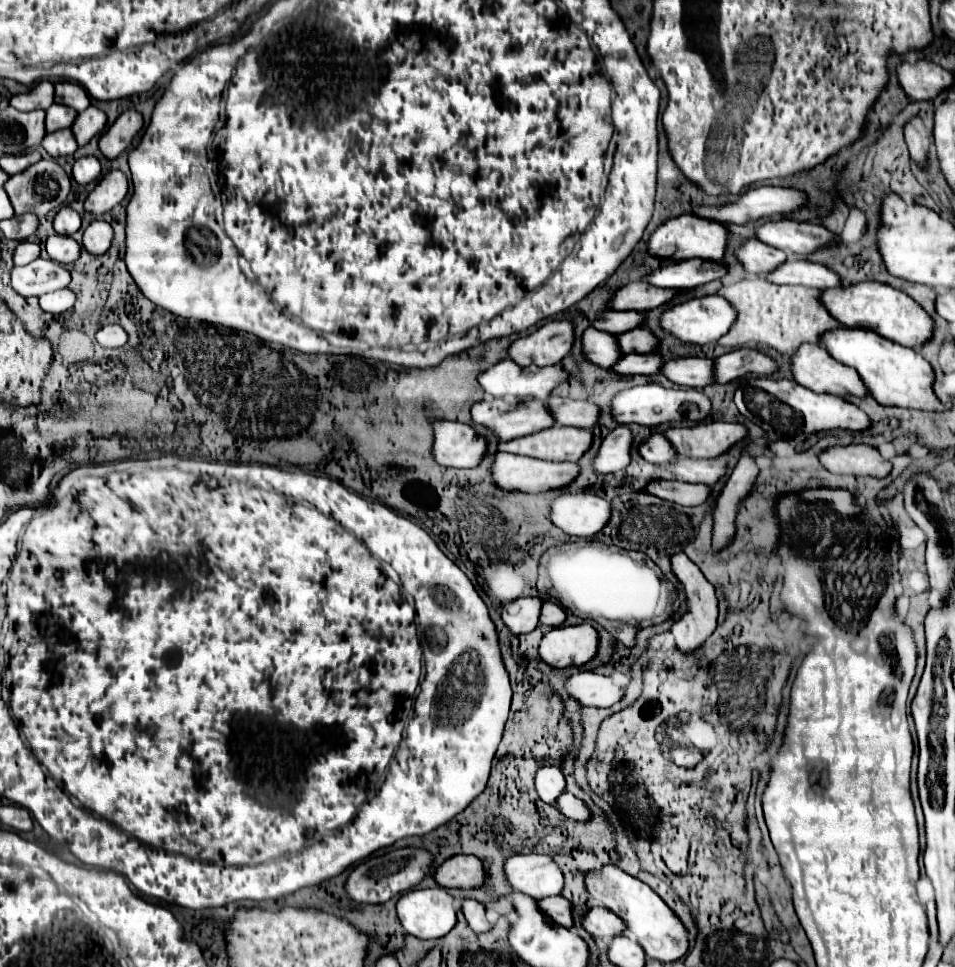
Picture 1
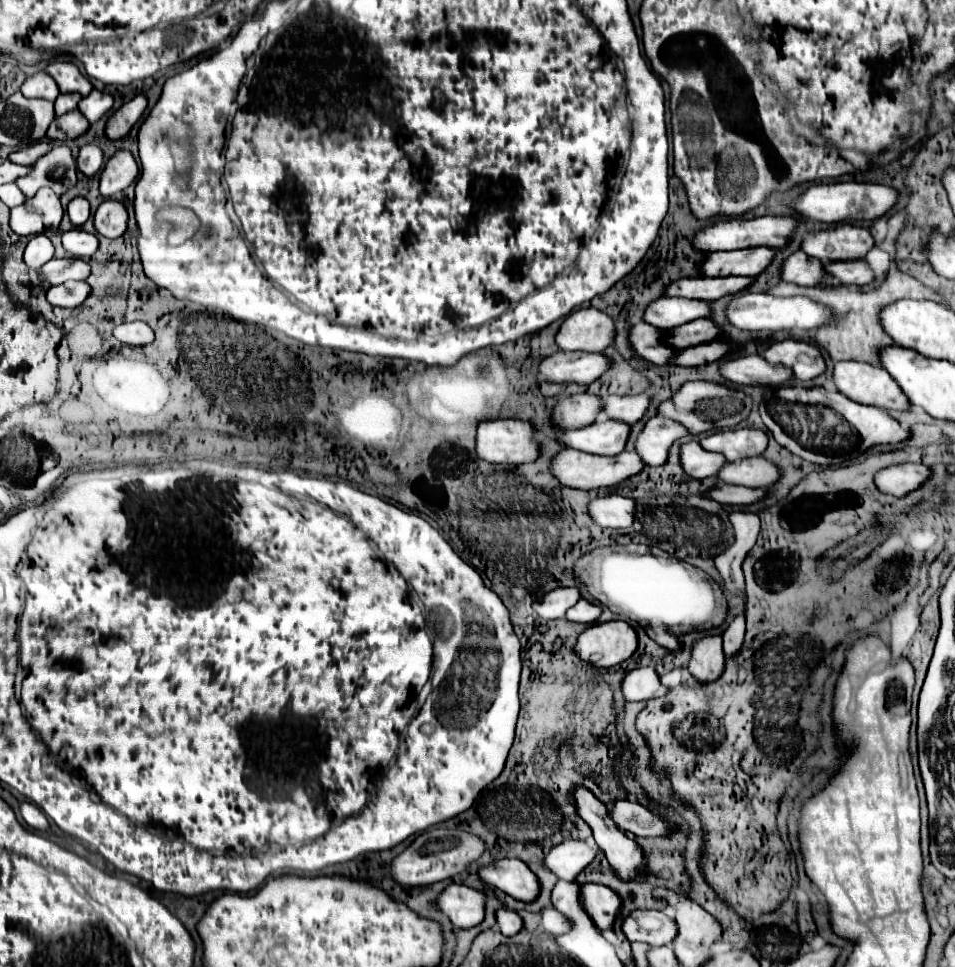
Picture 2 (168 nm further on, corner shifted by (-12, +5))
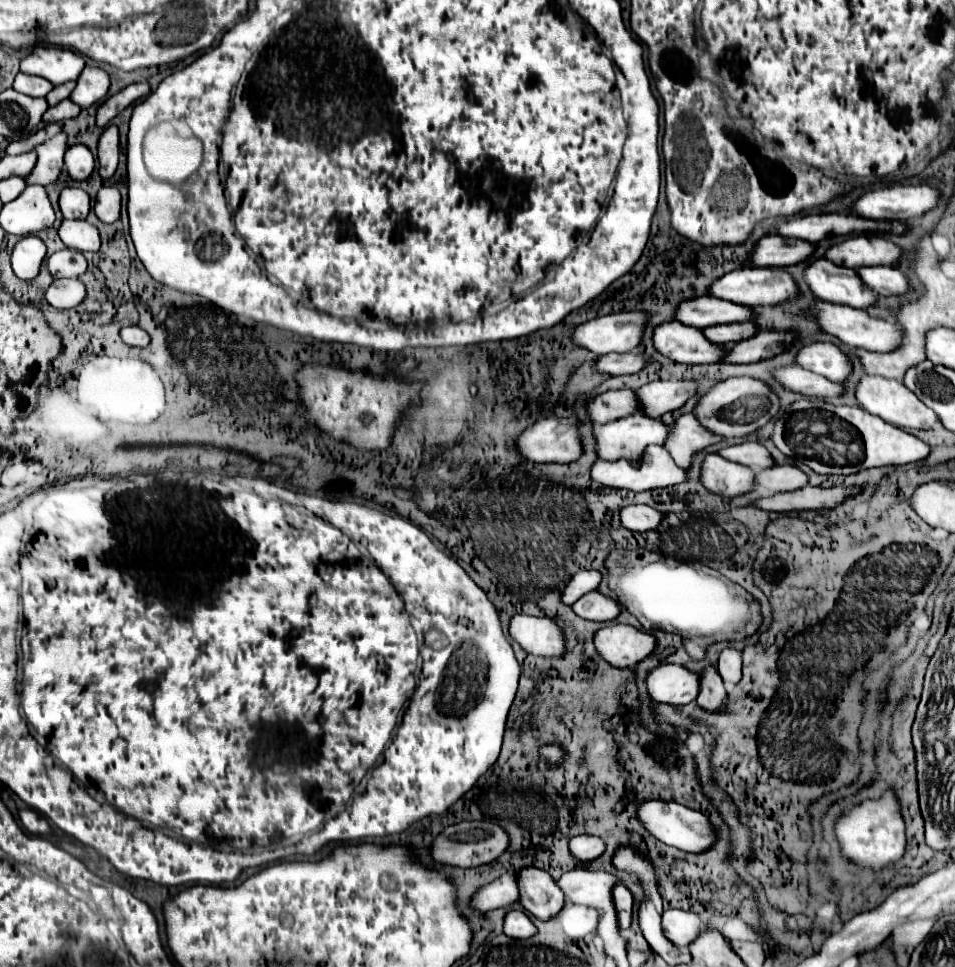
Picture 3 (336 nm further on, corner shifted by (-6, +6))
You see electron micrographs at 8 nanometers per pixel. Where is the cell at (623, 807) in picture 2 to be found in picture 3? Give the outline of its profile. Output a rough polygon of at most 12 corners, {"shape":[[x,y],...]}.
{"shape":[[643,802],[637,818],[667,846],[701,854],[717,834],[677,802]]}

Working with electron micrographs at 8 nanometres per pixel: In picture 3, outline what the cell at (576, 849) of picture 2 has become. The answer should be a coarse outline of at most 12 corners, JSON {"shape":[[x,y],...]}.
{"shape":[[593,834],[571,838],[569,848],[579,860],[595,860],[605,840]]}

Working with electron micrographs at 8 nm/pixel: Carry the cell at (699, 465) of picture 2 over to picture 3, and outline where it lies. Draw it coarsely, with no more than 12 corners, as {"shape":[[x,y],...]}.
{"shape":[[707,454],[701,482],[735,498],[755,490],[755,472]]}

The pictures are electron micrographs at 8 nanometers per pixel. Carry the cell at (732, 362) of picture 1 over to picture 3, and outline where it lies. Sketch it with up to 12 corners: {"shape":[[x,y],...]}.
{"shape":[[831,342],[803,346],[797,364],[833,382],[853,372],[849,354]]}

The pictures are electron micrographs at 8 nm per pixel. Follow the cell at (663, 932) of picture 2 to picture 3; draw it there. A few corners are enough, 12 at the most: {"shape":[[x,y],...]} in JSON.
{"shape":[[665,910],[663,932],[687,948],[705,928],[695,912]]}

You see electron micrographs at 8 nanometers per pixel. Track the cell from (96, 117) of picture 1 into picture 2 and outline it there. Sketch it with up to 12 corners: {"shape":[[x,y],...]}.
{"shape":[[93,89],[79,103],[89,123],[113,107],[113,97]]}

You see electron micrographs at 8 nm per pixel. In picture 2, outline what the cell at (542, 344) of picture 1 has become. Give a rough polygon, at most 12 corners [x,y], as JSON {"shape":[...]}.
{"shape":[[599,309],[571,313],[555,333],[561,351],[603,351],[613,321]]}

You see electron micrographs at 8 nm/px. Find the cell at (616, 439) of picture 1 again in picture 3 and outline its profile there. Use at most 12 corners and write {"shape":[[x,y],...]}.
{"shape":[[681,414],[665,448],[689,470],[693,456],[725,438]]}

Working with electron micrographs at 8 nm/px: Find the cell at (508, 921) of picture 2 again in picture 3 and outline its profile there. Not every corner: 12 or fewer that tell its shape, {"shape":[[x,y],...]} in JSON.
{"shape":[[511,910],[505,916],[505,934],[531,938],[537,926],[529,914]]}

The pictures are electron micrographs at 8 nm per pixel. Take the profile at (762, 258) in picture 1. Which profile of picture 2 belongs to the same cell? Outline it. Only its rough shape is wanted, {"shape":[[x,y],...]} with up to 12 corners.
{"shape":[[801,249],[785,257],[781,277],[797,285],[827,281],[819,259]]}

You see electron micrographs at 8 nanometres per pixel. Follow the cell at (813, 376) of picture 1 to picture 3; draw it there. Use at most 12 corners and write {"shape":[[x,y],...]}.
{"shape":[[863,376],[857,402],[899,428],[933,430],[937,414],[903,382]]}

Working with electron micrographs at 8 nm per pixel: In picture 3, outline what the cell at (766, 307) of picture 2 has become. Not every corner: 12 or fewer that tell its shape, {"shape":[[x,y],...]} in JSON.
{"shape":[[817,302],[827,334],[869,352],[893,352],[901,328],[865,310]]}

